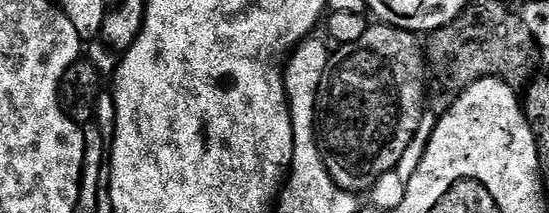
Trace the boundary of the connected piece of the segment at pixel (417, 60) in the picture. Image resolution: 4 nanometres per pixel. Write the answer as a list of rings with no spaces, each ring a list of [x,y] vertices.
[[[390,24],[375,25],[367,27],[360,42],[341,45],[331,55],[318,88],[318,151],[336,186],[359,194],[369,193],[376,181],[395,171],[405,158],[422,124],[428,83],[419,37]]]

